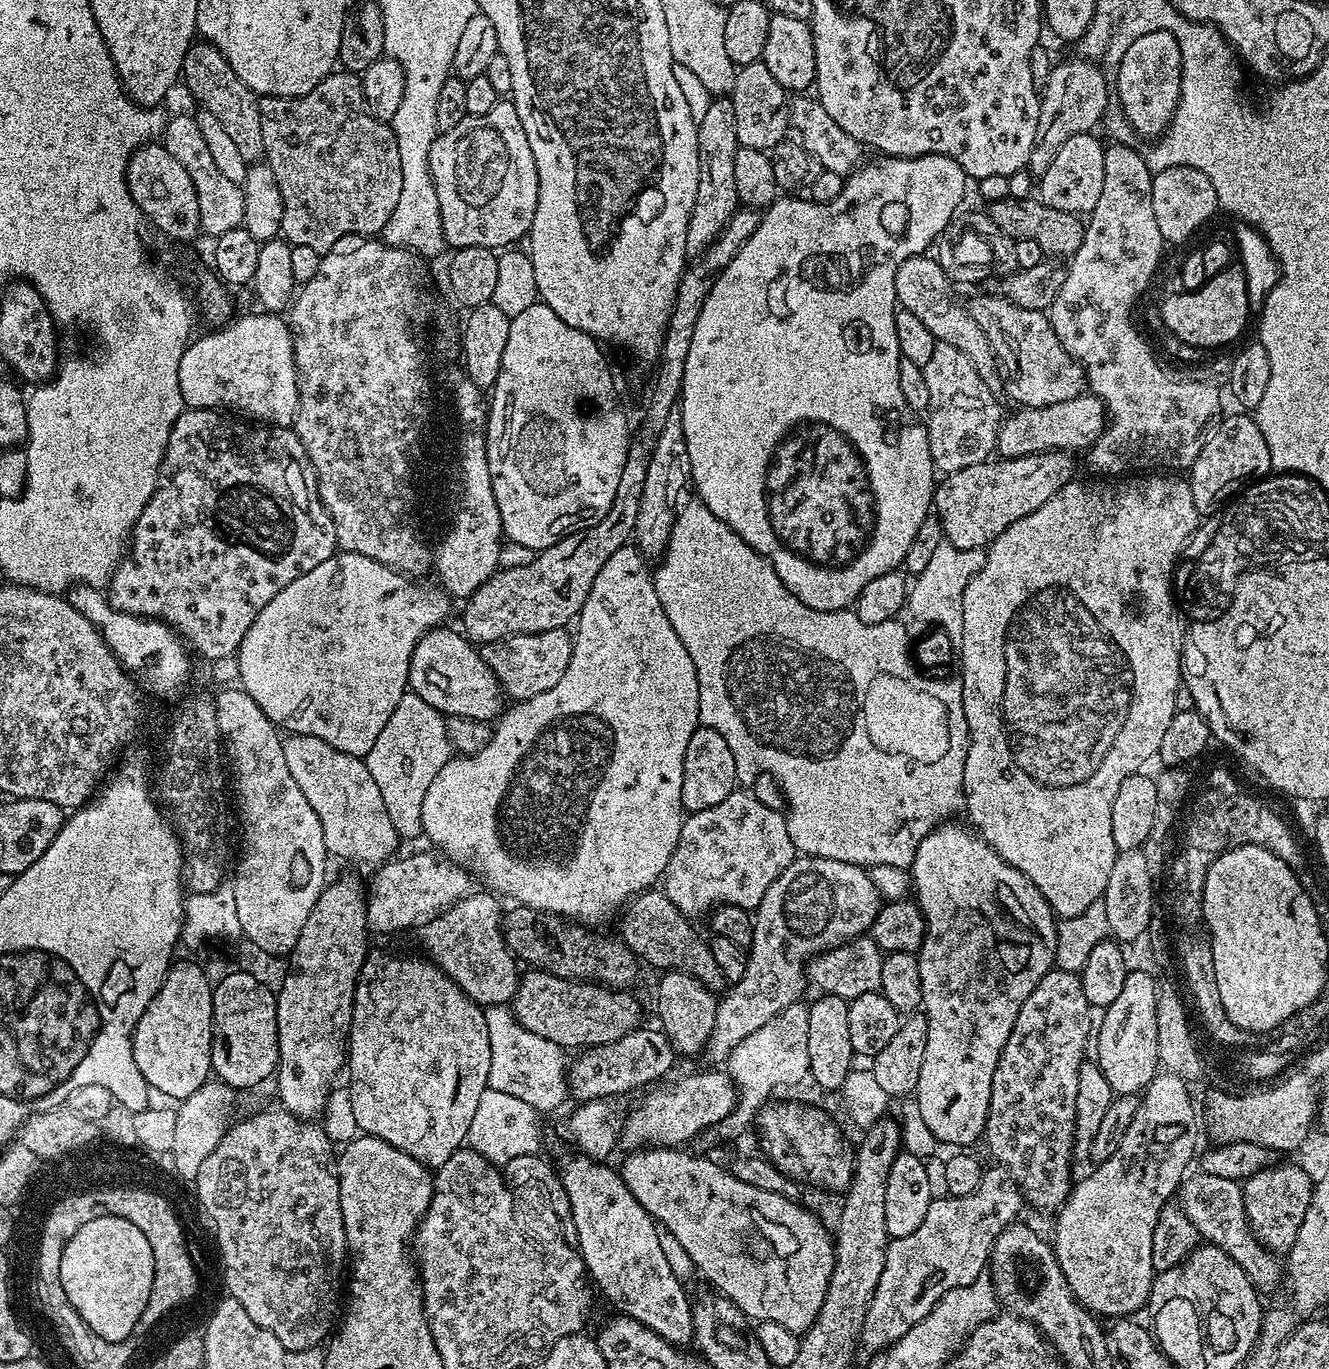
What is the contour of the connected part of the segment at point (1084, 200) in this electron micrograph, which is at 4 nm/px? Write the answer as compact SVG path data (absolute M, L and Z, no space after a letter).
M1092 132L1074 134L1074 138L1066 138L1058 154L1054 154L1050 166L1046 166L1046 174L1039 177L1039 203L1054 210L1090 214L1094 206L1098 206L1098 198L1102 194L1102 182L1106 178L1104 150L1105 145L1100 144L1099 138Z

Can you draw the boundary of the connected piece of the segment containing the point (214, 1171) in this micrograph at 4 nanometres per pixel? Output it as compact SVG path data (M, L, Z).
M283 1110L256 1112L253 1116L238 1121L233 1128L229 1127L225 1131L213 1153L202 1163L202 1168L194 1183L196 1196L200 1199L200 1204L204 1207L204 1212L208 1215L213 1230L216 1231L216 1248L220 1251L220 1264L224 1267L224 1284L228 1287L227 1295L231 1299L237 1300L242 1306L242 1310L246 1310L246 1314L250 1314L250 1318L254 1322L258 1322L258 1326L262 1326L262 1330L270 1330L270 1334L274 1334L274 1338L278 1338L278 1342L282 1342L285 1353L305 1352L311 1348L320 1348L329 1339L328 1331L332 1327L332 1331L337 1327L338 1313L342 1308L340 1271L343 1268L345 1271L350 1253L340 1205L338 1160L334 1152L332 1156L332 1151L334 1151L334 1145L319 1123L299 1120L294 1114Z

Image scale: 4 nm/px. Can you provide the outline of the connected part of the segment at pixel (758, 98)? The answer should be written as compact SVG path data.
M762 62L743 65L737 71L736 81L730 93L734 106L736 143L742 148L772 150L790 132L790 96L783 86L774 82L774 74L766 70Z

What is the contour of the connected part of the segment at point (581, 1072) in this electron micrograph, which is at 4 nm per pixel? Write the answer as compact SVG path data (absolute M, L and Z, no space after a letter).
M641 1026L618 1038L618 1042L583 1049L573 1064L571 1061L566 1072L571 1095L577 1096L576 1100L580 1102L602 1100L615 1098L614 1096L620 1096L623 1092L632 1092L635 1088L647 1089L655 1085L655 1080L662 1079L671 1070L672 1063L678 1060L678 1053L663 1031L653 1028Z

